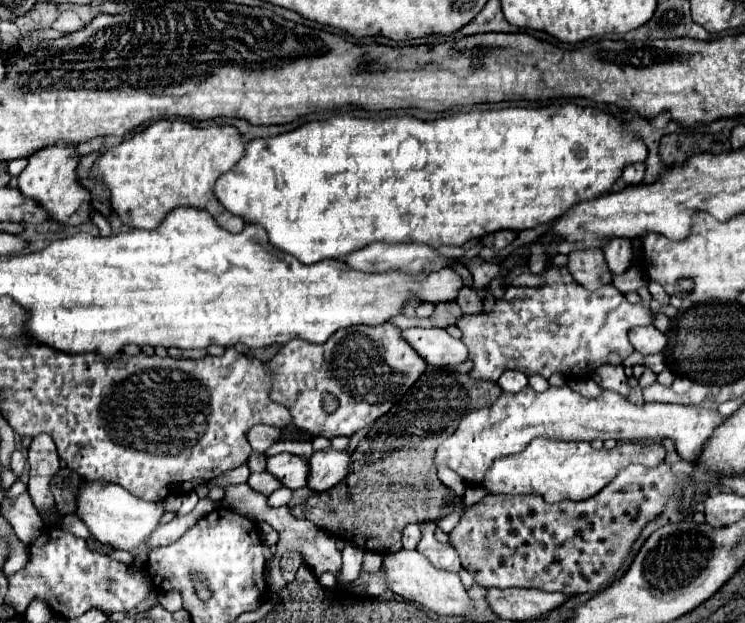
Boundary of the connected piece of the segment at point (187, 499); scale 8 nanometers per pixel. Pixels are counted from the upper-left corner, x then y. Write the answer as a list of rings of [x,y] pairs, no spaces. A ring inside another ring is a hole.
[[[194,491],[188,493],[187,495],[184,495],[182,505],[179,511],[177,511],[176,515],[185,515],[189,513],[195,507],[198,501],[199,497]]]

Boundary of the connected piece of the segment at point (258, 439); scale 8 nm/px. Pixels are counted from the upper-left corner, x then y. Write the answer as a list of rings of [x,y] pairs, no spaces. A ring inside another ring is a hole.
[[[255,425],[251,427],[247,439],[251,443],[251,447],[259,453],[265,453],[275,441],[279,441],[281,431],[277,427],[269,427],[269,425]]]

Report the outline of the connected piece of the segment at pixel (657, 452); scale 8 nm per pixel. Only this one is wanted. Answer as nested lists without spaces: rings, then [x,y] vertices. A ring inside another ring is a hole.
[[[533,439],[525,451],[497,459],[491,471],[487,471],[483,487],[491,493],[537,493],[547,503],[559,503],[565,499],[583,501],[597,495],[627,465],[639,463],[645,467],[657,467],[663,459],[665,447],[661,443],[619,443],[613,449],[593,449],[585,441]]]

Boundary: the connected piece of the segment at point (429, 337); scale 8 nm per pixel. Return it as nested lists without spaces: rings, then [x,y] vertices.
[[[405,329],[405,339],[413,345],[413,349],[427,359],[429,365],[445,367],[459,365],[467,359],[467,347],[461,339],[451,337],[445,329]]]

